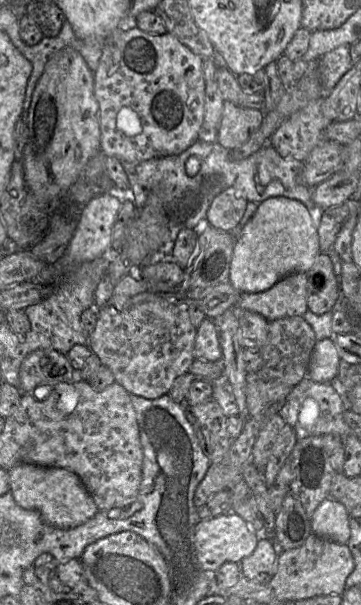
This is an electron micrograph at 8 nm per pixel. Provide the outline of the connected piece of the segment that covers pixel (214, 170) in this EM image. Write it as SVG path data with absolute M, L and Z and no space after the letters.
M215 142L212 151L205 157L189 156L187 150L179 155L153 158L139 163L121 161L132 187L132 201L139 213L150 193L156 194L162 203L167 225L172 237L184 229L200 229L205 222L208 208L213 199L222 191L234 188L241 191L247 199L245 213L232 233L238 236L241 229L252 218L257 206L272 197L287 197L299 200L313 210L312 189L302 182L304 162L286 159L269 145L264 145L249 157L235 161L230 150Z

